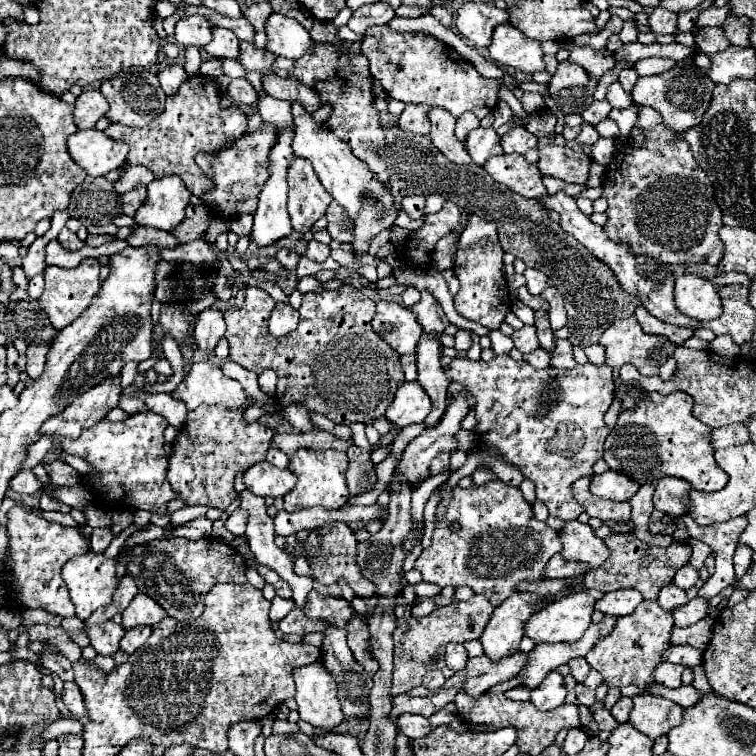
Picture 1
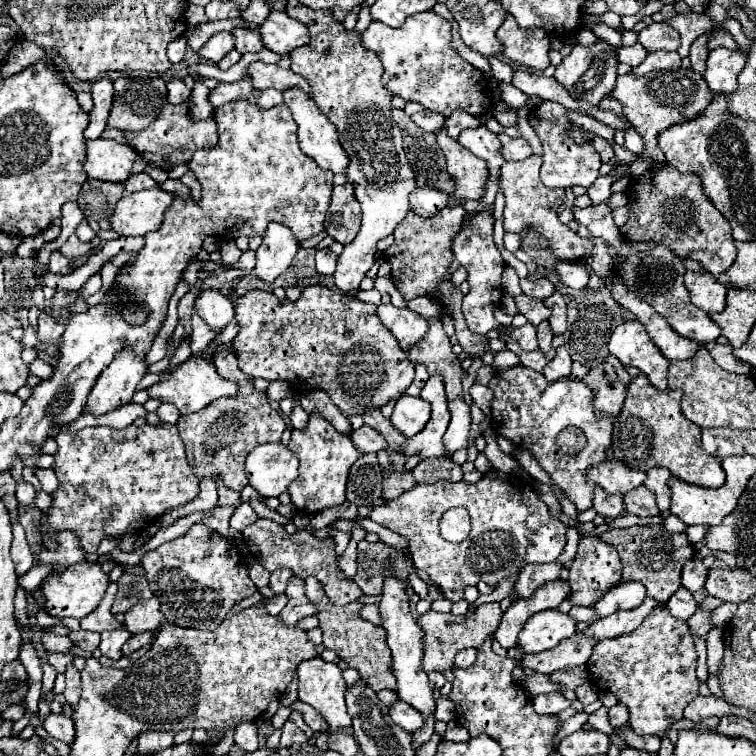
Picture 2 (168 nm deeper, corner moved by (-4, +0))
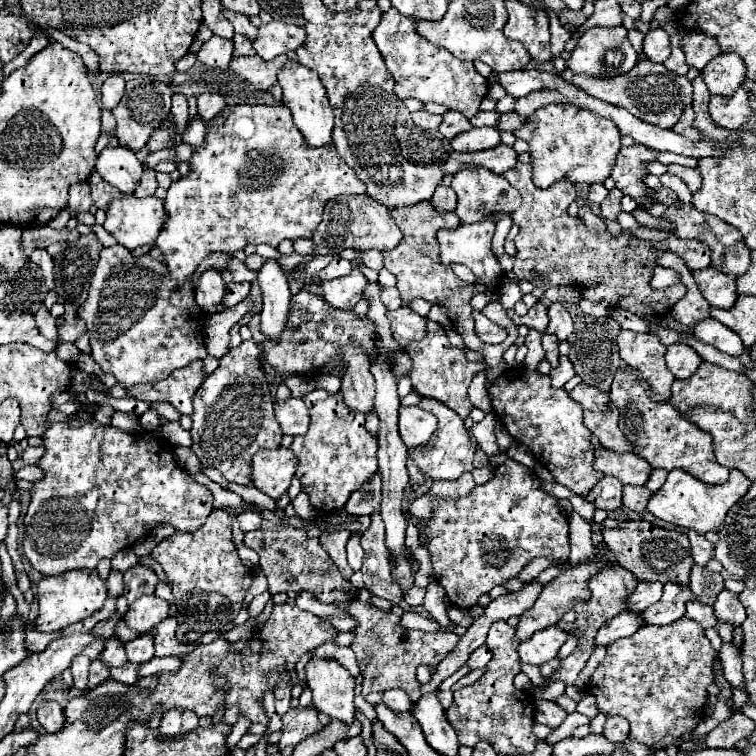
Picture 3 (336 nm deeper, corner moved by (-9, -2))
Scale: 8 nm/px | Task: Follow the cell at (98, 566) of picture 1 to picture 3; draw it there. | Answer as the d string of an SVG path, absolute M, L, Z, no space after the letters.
M65 571L53 577L41 577L37 583L37 601L39 601L39 617L35 627L39 631L57 631L67 625L73 625L85 617L91 617L95 611L103 607L107 599L107 585L97 575L97 571Z

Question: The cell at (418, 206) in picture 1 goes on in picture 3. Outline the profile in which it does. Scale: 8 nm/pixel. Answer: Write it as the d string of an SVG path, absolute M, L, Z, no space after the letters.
M439 185L429 201L431 201L431 205L433 205L435 211L445 213L445 211L455 211L455 201L457 201L457 197L455 197L455 193L451 191L449 185Z

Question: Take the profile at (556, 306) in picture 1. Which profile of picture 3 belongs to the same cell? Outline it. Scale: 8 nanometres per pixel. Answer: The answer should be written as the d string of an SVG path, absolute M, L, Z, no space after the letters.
M563 303L549 305L549 327L547 333L553 333L559 337L559 341L565 341L573 333L573 321L569 311Z

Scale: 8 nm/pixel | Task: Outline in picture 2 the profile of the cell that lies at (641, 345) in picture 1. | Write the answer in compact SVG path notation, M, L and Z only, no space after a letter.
M626 321L618 325L610 337L608 349L622 365L638 367L654 387L668 389L668 359L652 343L642 323Z

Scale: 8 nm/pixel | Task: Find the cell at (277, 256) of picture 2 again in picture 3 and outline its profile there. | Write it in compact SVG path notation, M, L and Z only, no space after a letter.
M267 259L265 265L257 271L257 281L263 291L263 309L261 309L261 331L277 339L287 323L291 291L287 285L287 275L277 259Z

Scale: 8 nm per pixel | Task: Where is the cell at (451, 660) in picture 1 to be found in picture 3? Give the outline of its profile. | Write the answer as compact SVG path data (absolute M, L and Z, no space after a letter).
M481 645L479 649L475 649L475 651L469 655L467 667L469 667L469 669L483 669L489 661L491 661L491 651L489 651L485 645Z

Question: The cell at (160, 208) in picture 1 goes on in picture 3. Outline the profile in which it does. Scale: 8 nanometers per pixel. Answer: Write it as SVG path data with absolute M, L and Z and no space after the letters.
M125 195L121 199L113 199L103 227L119 245L135 249L141 245L153 245L165 225L165 219L167 213L159 197L153 195L137 199L133 195Z

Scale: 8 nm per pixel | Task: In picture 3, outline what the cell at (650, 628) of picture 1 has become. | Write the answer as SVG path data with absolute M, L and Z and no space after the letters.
M681 617L663 627L643 627L631 637L619 639L617 643L609 645L607 655L601 661L601 667L595 669L587 691L597 697L597 705L601 713L621 715L629 721L631 737L635 737L643 745L655 745L665 735L679 737L691 731L693 727L697 727L699 719L703 717L707 685L713 683L713 673L711 673L713 657L715 651L709 639L705 637L705 631L689 619Z

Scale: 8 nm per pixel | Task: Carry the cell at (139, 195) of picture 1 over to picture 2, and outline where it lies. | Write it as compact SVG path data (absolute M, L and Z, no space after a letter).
M136 173L136 175L132 175L126 183L124 183L124 195L130 195L130 193L134 193L134 191L142 191L142 189L152 189L152 187L156 187L158 183L150 177L150 175L146 175L146 173Z

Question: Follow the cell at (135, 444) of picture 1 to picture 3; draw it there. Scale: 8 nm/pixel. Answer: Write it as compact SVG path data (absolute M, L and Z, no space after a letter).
M89 421L83 427L67 427L67 423L55 423L51 425L45 435L43 435L43 447L45 447L45 455L41 457L41 469L45 471L45 479L37 481L31 489L31 503L25 515L25 537L23 537L23 553L27 555L27 559L31 561L31 565L43 573L43 575L59 575L71 569L95 569L97 563L103 557L113 557L119 549L131 547L137 539L149 535L153 531L153 527L157 523L171 523L175 529L179 531L195 531L195 527L201 527L201 523L205 523L207 515L211 513L213 507L213 495L205 485L195 483L195 479L177 465L177 461L173 461L173 453L169 451L169 461L167 457L167 447L163 445L161 439L153 437L153 435L141 435L141 433L125 433L117 427L111 425L101 425L99 421Z

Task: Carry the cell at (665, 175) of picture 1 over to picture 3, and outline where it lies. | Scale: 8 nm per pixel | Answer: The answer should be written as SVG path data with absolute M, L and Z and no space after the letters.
M683 201L669 205L667 211L663 213L663 219L667 219L669 223L673 223L673 227L675 227L673 235L675 237L681 237L681 239L697 239L697 241L705 243L711 249L711 267L719 269L721 273L731 275L731 277L739 277L739 275L743 275L749 269L749 263L751 263L749 247L741 239L739 231L735 227L731 227L729 223L717 219L715 215L697 211L693 207L693 203L683 203Z

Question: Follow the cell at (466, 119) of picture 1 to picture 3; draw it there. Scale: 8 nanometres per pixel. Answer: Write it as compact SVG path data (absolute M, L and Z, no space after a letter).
M447 111L443 115L443 123L439 125L439 131L443 135L447 135L447 139L453 139L455 135L463 133L463 131L469 131L471 129L471 123L465 115L461 115L459 111Z

